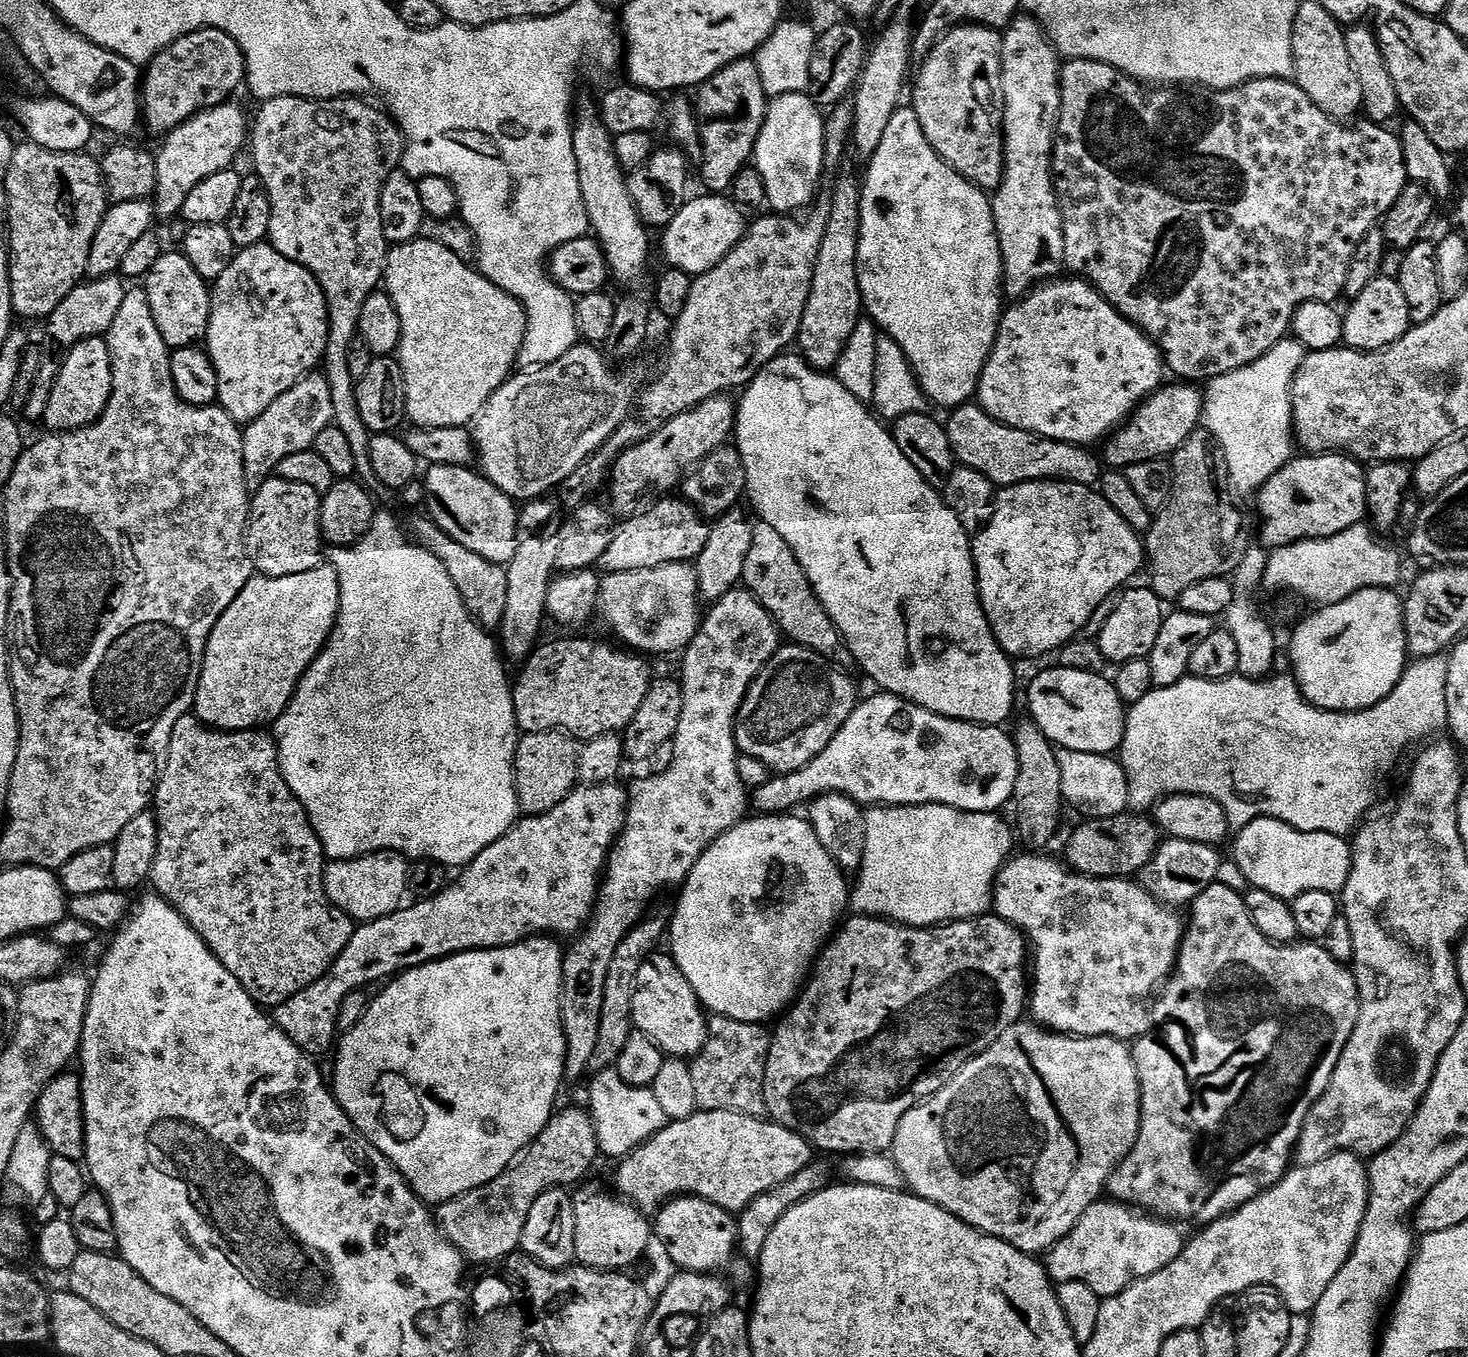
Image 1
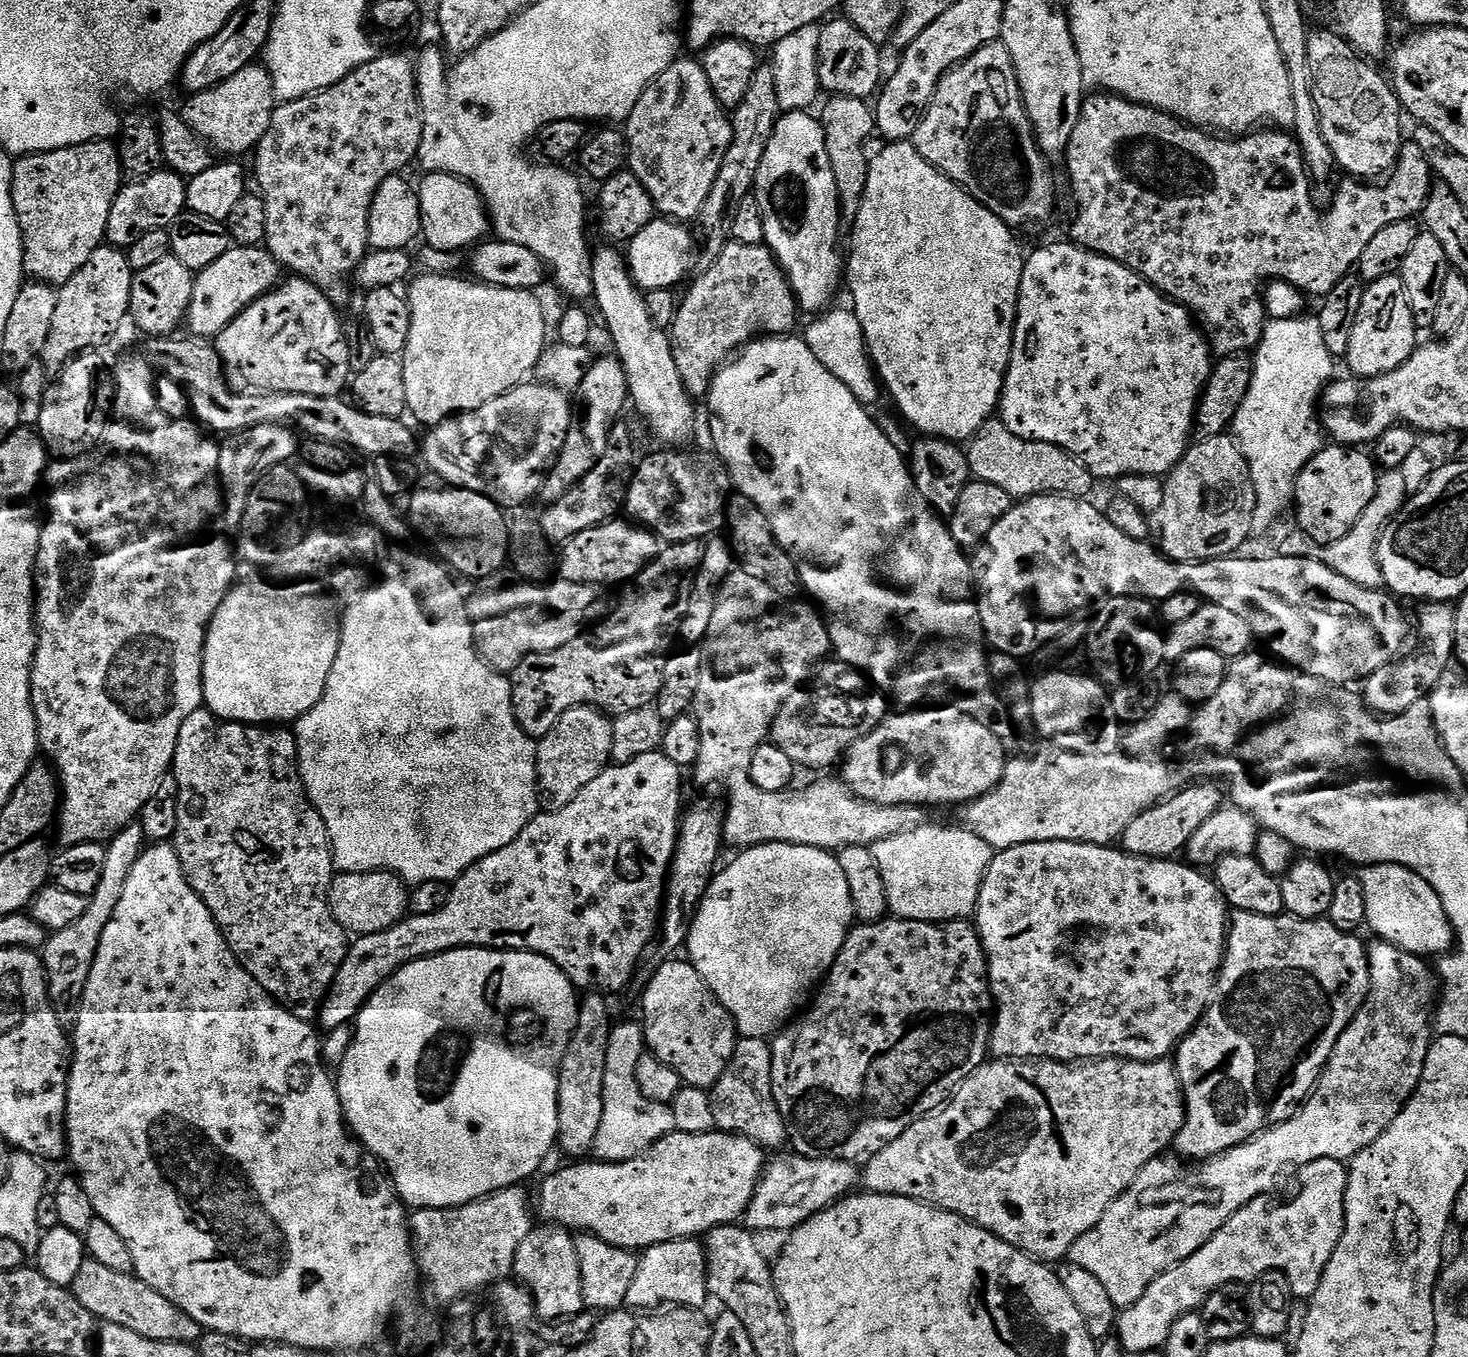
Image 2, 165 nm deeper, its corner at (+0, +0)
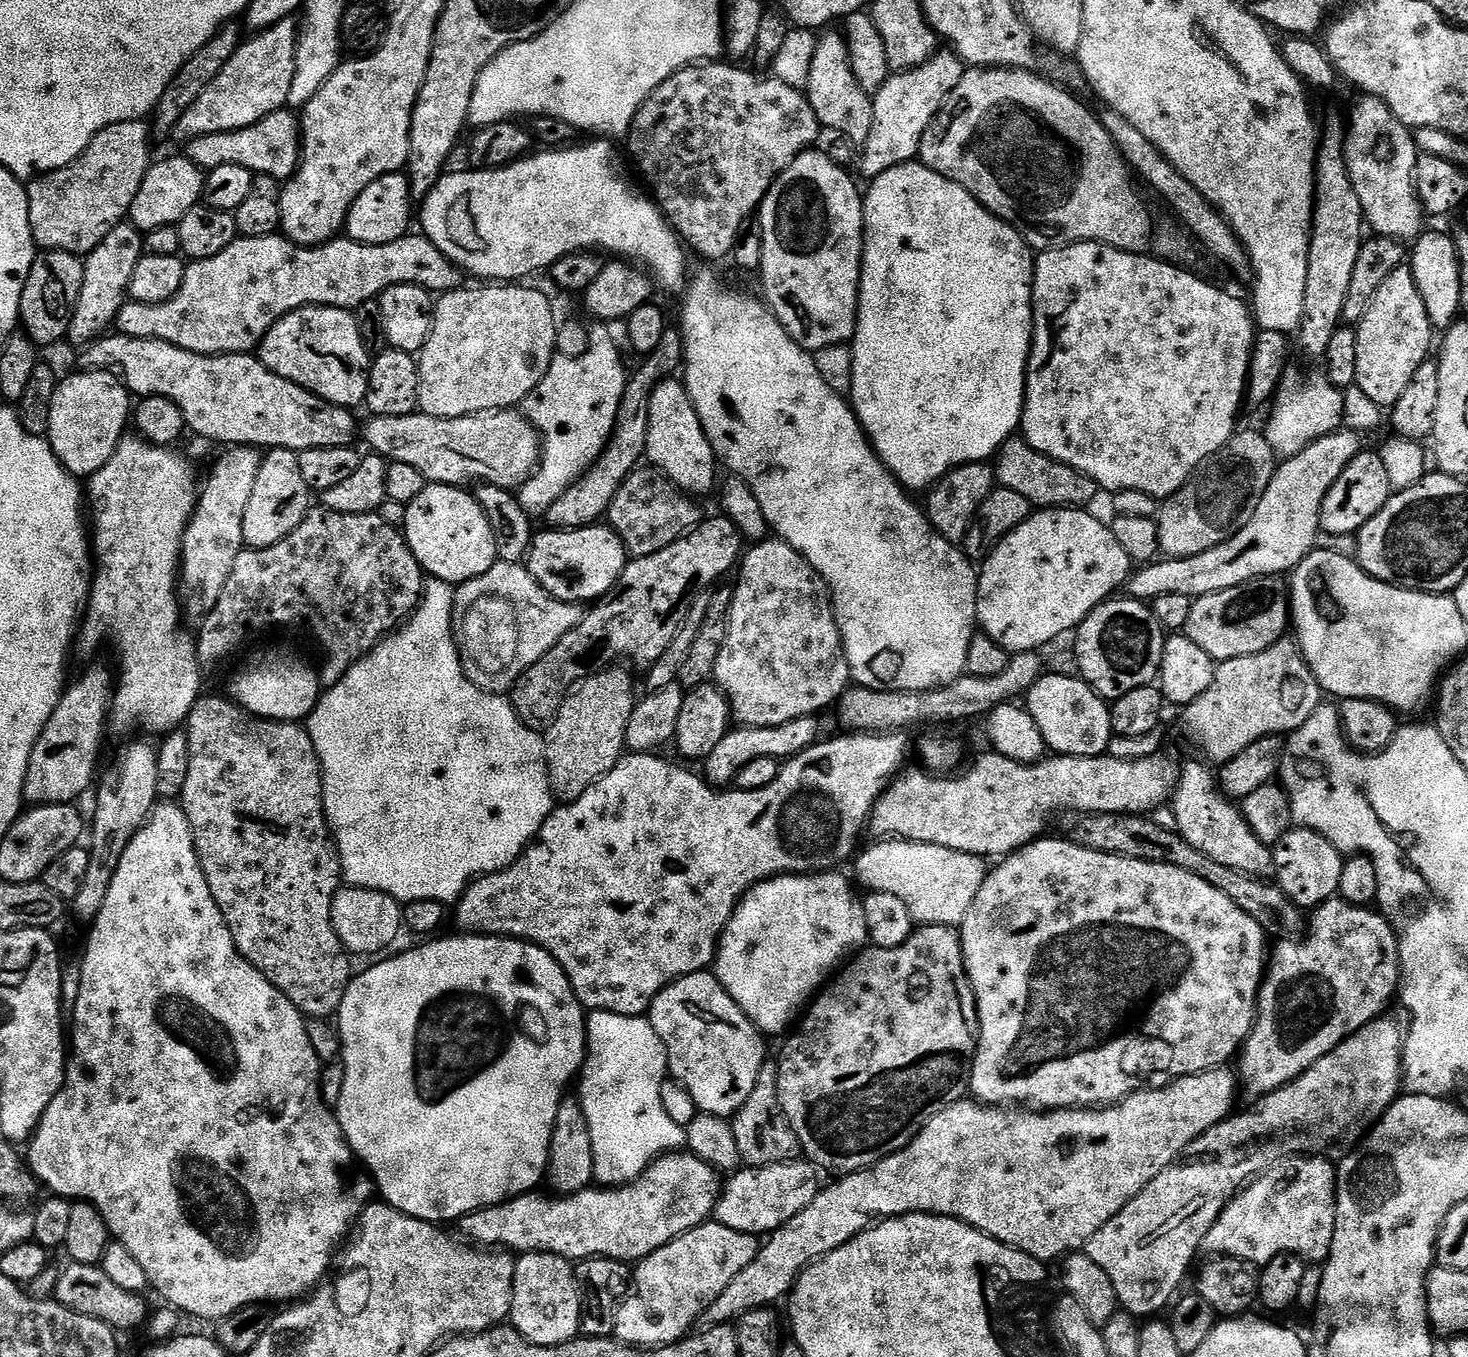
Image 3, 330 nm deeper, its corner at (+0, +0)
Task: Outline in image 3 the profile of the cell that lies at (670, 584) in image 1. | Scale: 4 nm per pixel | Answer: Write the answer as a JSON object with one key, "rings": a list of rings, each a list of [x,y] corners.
{"rings":[[[498,562],[486,574],[466,581],[455,589],[456,601],[452,611],[452,631],[456,638],[456,647],[460,650],[460,661],[464,667],[464,677],[483,692],[497,694],[511,693],[512,687],[534,662],[538,662],[574,626],[582,622],[585,609],[578,604],[556,600],[535,580],[523,563],[506,564]]]}

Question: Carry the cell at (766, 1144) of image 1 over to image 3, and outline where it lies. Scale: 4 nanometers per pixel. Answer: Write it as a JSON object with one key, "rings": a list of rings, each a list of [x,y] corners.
{"rings":[[[677,1150],[669,1152],[666,1156],[660,1156],[631,1184],[607,1188],[589,1186],[574,1193],[573,1196],[559,1198],[553,1198],[551,1195],[548,1197],[525,1194],[505,1200],[503,1204],[495,1204],[493,1208],[479,1208],[477,1212],[460,1217],[459,1235],[469,1245],[479,1246],[484,1250],[511,1250],[516,1254],[549,1252],[573,1262],[591,1260],[594,1256],[639,1262],[645,1260],[654,1250],[669,1244],[674,1238],[694,1230],[699,1224],[709,1223],[710,1217],[716,1211],[716,1199],[720,1197],[721,1187],[722,1180],[715,1169],[691,1152]]]}

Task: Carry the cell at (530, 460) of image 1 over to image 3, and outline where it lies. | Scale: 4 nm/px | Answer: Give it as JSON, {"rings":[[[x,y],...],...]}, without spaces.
{"rings":[[[516,410],[485,412],[479,416],[463,416],[462,418],[438,418],[413,414],[411,416],[372,416],[369,424],[362,428],[362,440],[369,444],[375,455],[397,464],[406,462],[406,466],[414,466],[425,481],[433,484],[455,484],[468,486],[471,480],[480,484],[493,484],[499,488],[519,490],[531,478],[540,462],[542,445],[540,433],[532,423]]]}

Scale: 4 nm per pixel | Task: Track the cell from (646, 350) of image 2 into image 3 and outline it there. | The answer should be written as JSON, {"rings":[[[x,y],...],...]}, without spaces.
{"rings":[[[679,379],[663,380],[652,391],[650,398],[650,426],[646,438],[646,460],[657,472],[661,472],[681,492],[693,497],[708,496],[717,487],[716,451],[704,433],[702,422]]]}

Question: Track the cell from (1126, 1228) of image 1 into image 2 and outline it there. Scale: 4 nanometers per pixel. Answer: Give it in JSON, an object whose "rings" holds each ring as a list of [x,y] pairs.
{"rings":[[[1379,938],[1373,939],[1371,942],[1373,944],[1369,943],[1367,945],[1368,965],[1370,966],[1370,990],[1368,991],[1368,996],[1364,999],[1364,1004],[1358,1010],[1356,1017],[1350,1022],[1350,1026],[1346,1026],[1342,1038],[1338,1038],[1338,1042],[1328,1059],[1328,1065],[1324,1068],[1324,1073],[1320,1076],[1316,1087],[1313,1088],[1312,1095],[1300,1105],[1300,1109],[1286,1122],[1276,1124],[1272,1128],[1265,1130],[1265,1132],[1258,1133],[1255,1138],[1246,1141],[1245,1144],[1239,1144],[1222,1154],[1211,1156],[1209,1160],[1181,1162],[1176,1158],[1171,1158],[1172,1160],[1165,1159],[1163,1161],[1165,1164],[1157,1170],[1156,1176],[1149,1178],[1149,1188],[1146,1182],[1147,1179],[1135,1180],[1118,1199],[1110,1202],[1106,1214],[1102,1214],[1102,1218],[1098,1218],[1098,1226],[1094,1226],[1086,1234],[1082,1234],[1082,1238],[1078,1238],[1078,1242],[1074,1242],[1074,1246],[1067,1254],[1067,1259],[1074,1266],[1082,1266],[1082,1270],[1090,1270],[1090,1274],[1094,1274],[1094,1278],[1098,1278],[1098,1282],[1102,1282],[1103,1288],[1110,1294],[1110,1302],[1114,1302],[1114,1306],[1118,1310],[1134,1306],[1134,1302],[1138,1302],[1138,1298],[1142,1298],[1142,1294],[1146,1294],[1146,1290],[1150,1286],[1150,1282],[1154,1282],[1154,1278],[1158,1278],[1178,1262],[1190,1258],[1190,1254],[1197,1252],[1235,1212],[1242,1210],[1242,1206],[1246,1206],[1254,1198],[1269,1195],[1273,1191],[1271,1188],[1275,1186],[1280,1172],[1286,1171],[1287,1168],[1302,1170],[1310,1162],[1318,1162],[1322,1158],[1348,1162],[1351,1161],[1352,1157],[1357,1156],[1359,1152],[1366,1150],[1366,1146],[1378,1142],[1378,1138],[1382,1138],[1382,1134],[1386,1134],[1390,1122],[1394,1122],[1394,1118],[1398,1118],[1400,1111],[1408,1104],[1408,1099],[1416,1093],[1416,1088],[1422,1078],[1422,1070],[1426,1066],[1426,1054],[1434,1039],[1434,1013],[1438,1007],[1438,976],[1433,965],[1432,968],[1428,965],[1431,963],[1427,959],[1411,956],[1406,950],[1402,950],[1398,946]]]}

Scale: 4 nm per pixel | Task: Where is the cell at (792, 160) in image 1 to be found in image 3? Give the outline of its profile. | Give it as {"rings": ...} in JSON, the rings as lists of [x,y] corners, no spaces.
{"rings":[[[809,150],[794,158],[786,170],[780,172],[780,177],[770,186],[766,198],[758,209],[758,219],[762,226],[762,266],[758,273],[758,279],[764,283],[763,299],[766,301],[778,322],[798,342],[798,346],[809,354],[826,350],[828,347],[847,345],[856,332],[856,315],[858,314],[858,302],[860,301],[860,274],[864,263],[864,197],[861,189],[856,189],[856,184],[827,156],[824,152]]]}

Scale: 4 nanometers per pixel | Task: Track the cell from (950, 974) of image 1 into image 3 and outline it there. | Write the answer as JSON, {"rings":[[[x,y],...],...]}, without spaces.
{"rings":[[[925,924],[913,930],[910,938],[902,942],[902,946],[893,948],[868,946],[857,951],[843,965],[839,975],[811,1001],[803,1020],[804,1025],[796,1033],[793,1031],[783,1041],[784,1049],[781,1050],[780,1060],[778,1059],[776,1064],[778,1102],[782,1106],[788,1125],[792,1128],[792,1133],[798,1138],[803,1159],[819,1169],[821,1173],[861,1172],[864,1168],[874,1166],[882,1158],[901,1152],[924,1129],[926,1122],[934,1118],[934,1114],[946,1110],[946,1106],[965,1099],[969,1091],[972,1059],[976,1057],[976,1037],[980,1031],[980,1023],[976,1013],[976,995],[971,982],[968,981],[968,972],[964,968],[962,942],[959,931],[955,927],[947,924]]]}

